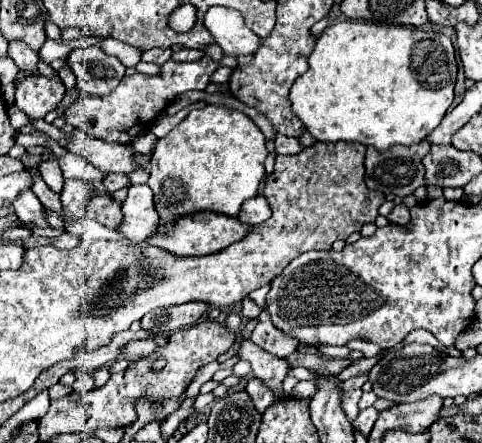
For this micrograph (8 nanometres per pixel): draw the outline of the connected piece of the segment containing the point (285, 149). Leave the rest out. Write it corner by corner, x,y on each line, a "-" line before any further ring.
276,135
274,139
276,143
276,153
278,155
294,155
302,149
302,145
298,143
296,137
286,137
286,135

